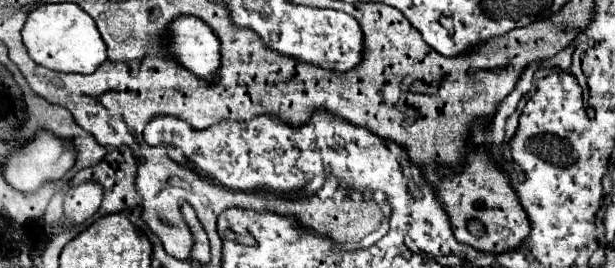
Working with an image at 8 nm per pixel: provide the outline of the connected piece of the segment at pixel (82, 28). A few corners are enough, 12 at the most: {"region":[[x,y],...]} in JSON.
{"region":[[92,18],[78,30],[22,30],[36,64],[92,74],[106,44]]}

